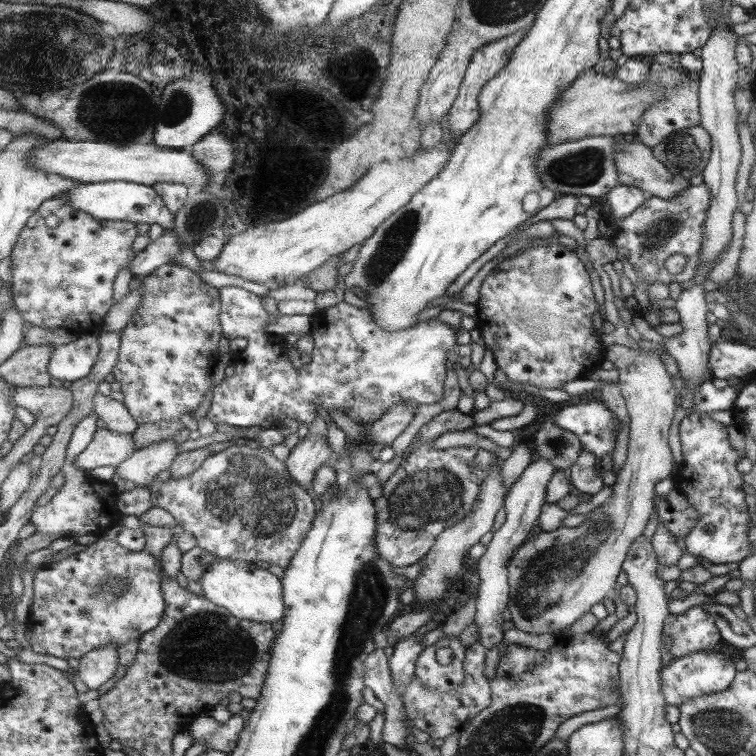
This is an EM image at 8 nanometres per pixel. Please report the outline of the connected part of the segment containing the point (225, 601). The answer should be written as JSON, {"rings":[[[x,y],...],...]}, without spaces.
{"rings":[[[220,559],[200,577],[204,597],[233,613],[238,619],[276,624],[285,616],[284,584],[269,570],[244,560]]]}

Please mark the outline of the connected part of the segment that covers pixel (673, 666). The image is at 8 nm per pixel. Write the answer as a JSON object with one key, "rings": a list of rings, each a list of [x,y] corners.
{"rings":[[[702,650],[692,652],[688,656],[682,656],[671,660],[667,666],[663,666],[660,672],[660,682],[662,682],[662,692],[672,706],[680,706],[682,702],[688,702],[690,698],[696,696],[706,696],[712,692],[722,692],[730,687],[735,680],[736,666],[734,658],[728,658],[724,652],[718,650]]]}

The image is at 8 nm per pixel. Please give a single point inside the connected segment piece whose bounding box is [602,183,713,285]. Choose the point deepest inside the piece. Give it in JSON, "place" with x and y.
{"place":[657,229]}

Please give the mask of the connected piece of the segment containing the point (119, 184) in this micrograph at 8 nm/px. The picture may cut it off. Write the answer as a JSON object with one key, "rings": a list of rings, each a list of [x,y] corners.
{"rings":[[[123,181],[78,183],[75,188],[70,188],[64,194],[68,204],[78,210],[94,216],[96,220],[126,220],[136,224],[160,224],[165,230],[174,228],[174,215],[166,209],[162,198],[150,185],[133,184]]]}

